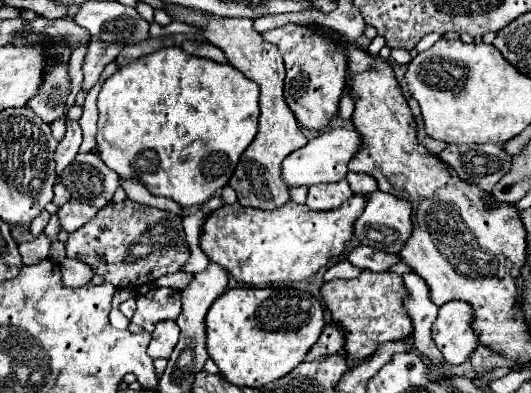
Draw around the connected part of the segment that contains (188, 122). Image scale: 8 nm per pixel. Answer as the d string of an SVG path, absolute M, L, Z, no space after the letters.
M170 46L170 48L160 48L148 56L142 56L138 60L134 60L132 64L116 70L110 78L106 78L106 82L102 84L102 90L98 94L98 150L100 150L100 158L104 160L104 164L108 168L112 168L114 172L118 172L120 178L136 178L140 180L154 196L166 196L176 200L180 206L200 206L206 200L210 200L214 194L218 194L230 180L242 152L248 148L248 144L254 140L256 132L258 132L258 86L248 80L240 70L236 70L230 64L218 64L214 60L206 60L206 58L198 58L192 54L186 54L182 48L178 46Z

